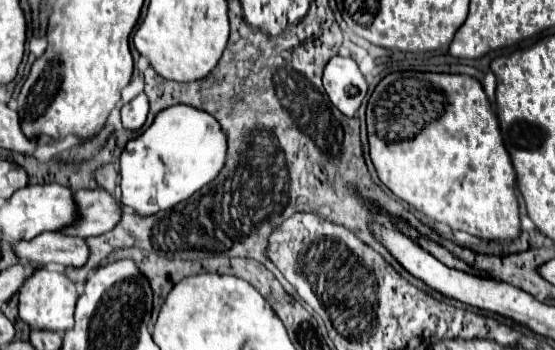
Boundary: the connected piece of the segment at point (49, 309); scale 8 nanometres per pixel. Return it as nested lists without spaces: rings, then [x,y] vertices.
[[[36,269],[32,277],[24,281],[24,285],[18,291],[18,313],[20,319],[30,327],[30,329],[42,329],[42,331],[58,331],[66,333],[74,325],[74,305],[78,299],[76,287],[72,281],[68,281],[64,275],[48,271],[48,269]]]

